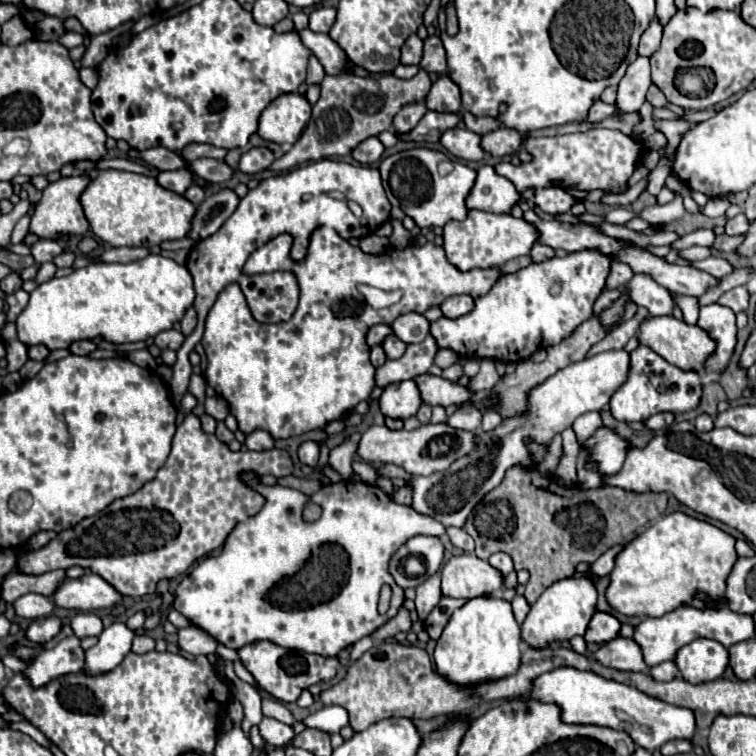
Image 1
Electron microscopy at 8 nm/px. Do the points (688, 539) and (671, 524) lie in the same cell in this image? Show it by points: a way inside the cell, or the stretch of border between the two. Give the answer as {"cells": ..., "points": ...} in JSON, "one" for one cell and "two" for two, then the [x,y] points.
{"cells":"one","points":[[673,534]]}

